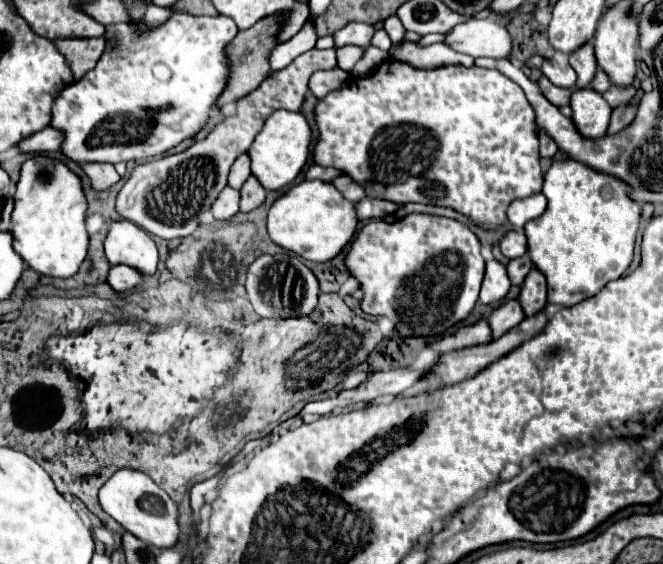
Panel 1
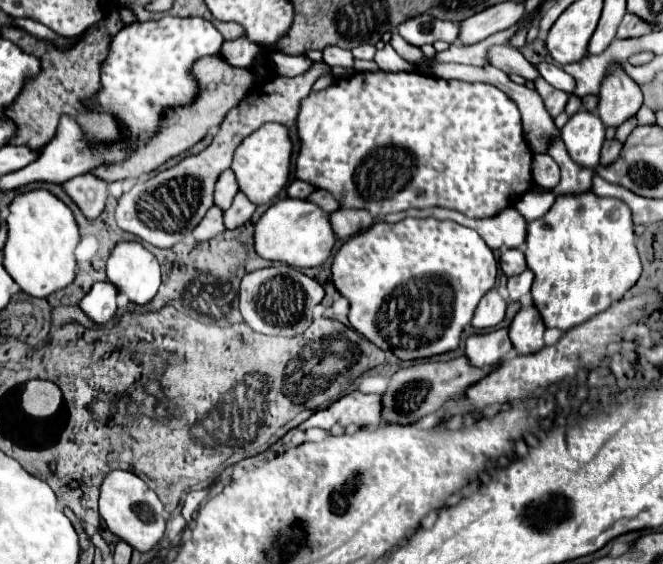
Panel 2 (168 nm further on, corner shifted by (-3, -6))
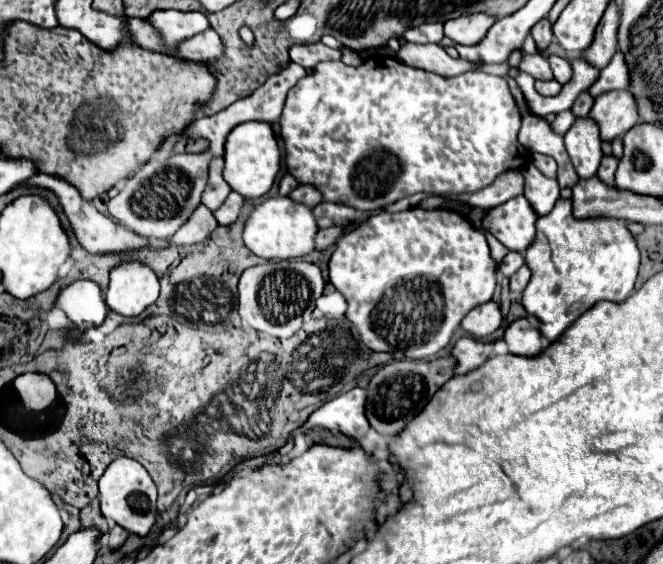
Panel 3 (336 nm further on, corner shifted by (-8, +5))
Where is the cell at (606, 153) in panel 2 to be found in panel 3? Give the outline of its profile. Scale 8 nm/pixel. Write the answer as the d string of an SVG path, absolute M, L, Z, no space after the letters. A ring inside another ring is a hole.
M606 156L606 158L602 158L596 176L598 176L604 184L614 186L614 172L616 172L616 166L618 166L618 160L616 160L614 156Z

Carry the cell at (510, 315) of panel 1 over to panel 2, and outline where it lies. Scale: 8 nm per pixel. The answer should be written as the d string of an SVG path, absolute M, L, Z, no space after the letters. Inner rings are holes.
M509 327L495 329L489 333L475 333L467 339L467 357L471 365L475 367L489 367L501 361L509 351L513 349L513 343L509 339Z

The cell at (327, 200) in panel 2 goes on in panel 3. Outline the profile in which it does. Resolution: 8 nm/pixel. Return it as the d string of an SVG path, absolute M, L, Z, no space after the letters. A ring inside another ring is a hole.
M298 186L296 190L290 192L290 200L296 200L298 204L314 208L316 204L322 202L322 194L316 188L312 188L312 186Z

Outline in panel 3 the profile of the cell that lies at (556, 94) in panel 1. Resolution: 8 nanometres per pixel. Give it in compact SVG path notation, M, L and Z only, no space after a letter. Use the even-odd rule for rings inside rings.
M538 80L538 82L536 82L536 90L538 90L538 94L542 94L542 96L556 96L556 94L562 90L562 86L560 86L556 80L550 80L550 82Z

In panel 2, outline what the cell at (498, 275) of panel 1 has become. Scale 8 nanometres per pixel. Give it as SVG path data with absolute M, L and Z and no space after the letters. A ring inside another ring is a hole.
M493 287L493 289L491 289L487 295L483 295L483 299L479 301L471 325L477 327L477 329L491 329L491 327L495 327L495 325L505 317L505 309L507 309L507 301L505 301L503 295L497 291L497 287Z

